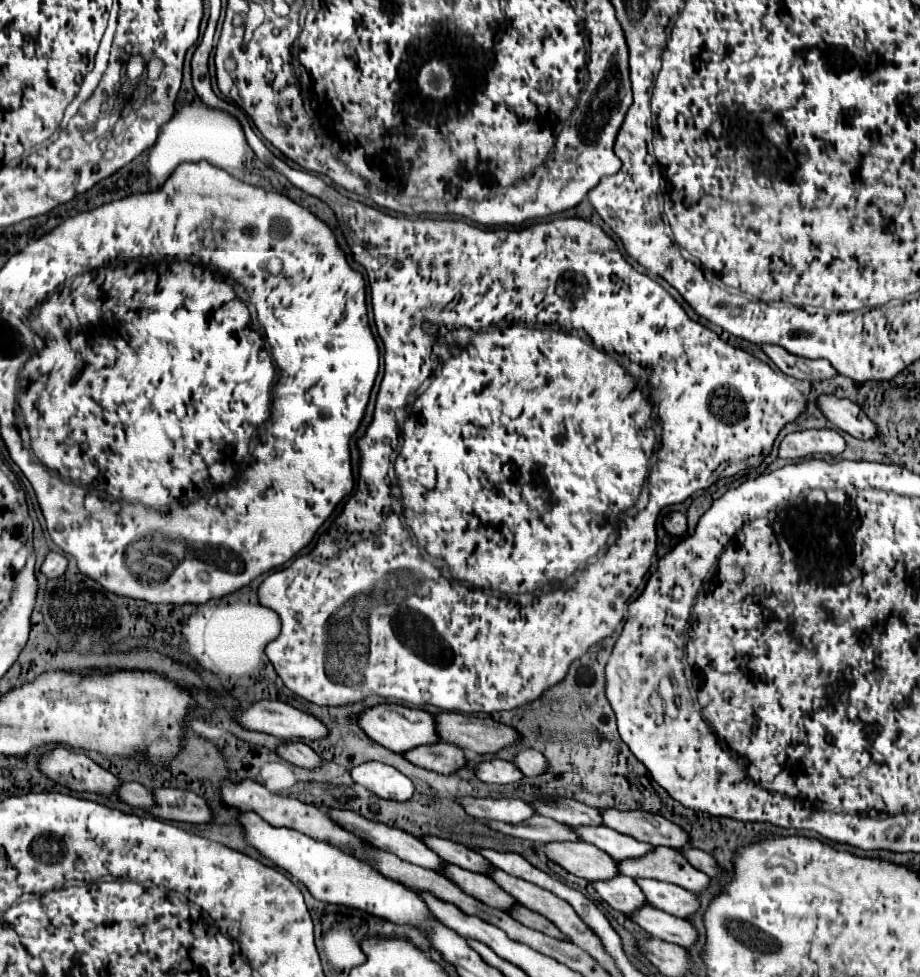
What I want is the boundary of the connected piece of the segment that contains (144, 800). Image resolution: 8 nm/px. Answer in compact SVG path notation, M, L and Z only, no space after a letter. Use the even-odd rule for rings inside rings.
M120 782L120 786L116 788L116 798L136 808L152 804L152 794L148 792L148 788L136 782Z

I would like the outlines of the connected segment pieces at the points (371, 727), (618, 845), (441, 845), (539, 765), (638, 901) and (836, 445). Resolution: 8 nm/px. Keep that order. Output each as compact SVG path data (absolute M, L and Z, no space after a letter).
M376 704L372 708L366 708L364 712L360 712L356 716L356 724L370 740L374 740L380 746L384 746L392 752L398 752L398 754L406 752L414 746L432 744L438 740L438 736L434 732L434 716L430 712L400 706L400 704Z
M580 826L580 828L572 828L576 832L576 836L582 842L594 844L596 848L604 850L606 854L610 854L614 860L624 860L624 858L636 858L642 856L644 852L648 852L652 846L638 842L630 836L622 836L616 830L608 828L608 826Z
M420 836L420 840L424 840L424 844L428 844L428 848L432 848L432 852L436 852L444 862L456 864L472 872L484 872L488 868L488 862L474 850L466 848L464 844L438 836Z
M520 748L514 758L512 764L516 764L516 768L524 774L524 776L536 776L546 768L546 760L544 756L534 750L534 748Z
M618 874L612 880L592 882L592 886L604 902L608 902L614 910L624 912L624 914L628 914L628 912L640 908L642 904L646 904L646 898L644 898L642 890L628 876Z
M822 428L822 430L802 430L788 434L778 448L780 458L804 458L814 454L836 456L844 450L846 442L840 432Z

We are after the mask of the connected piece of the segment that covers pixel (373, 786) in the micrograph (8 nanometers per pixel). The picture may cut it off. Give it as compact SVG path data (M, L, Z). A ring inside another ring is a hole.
M382 762L358 764L356 768L350 770L350 776L356 784L364 786L366 790L384 800L406 802L412 798L414 792L414 786L408 776Z

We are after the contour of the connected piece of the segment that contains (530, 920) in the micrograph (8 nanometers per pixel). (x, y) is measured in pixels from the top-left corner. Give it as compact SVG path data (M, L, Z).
M516 906L516 908L510 908L506 910L514 920L520 920L520 924L532 928L532 930L538 930L538 932L544 932L548 936L554 936L554 938L562 938L562 934L558 932L558 928L554 924L548 924L548 920L536 912L530 912L528 908L524 906Z

